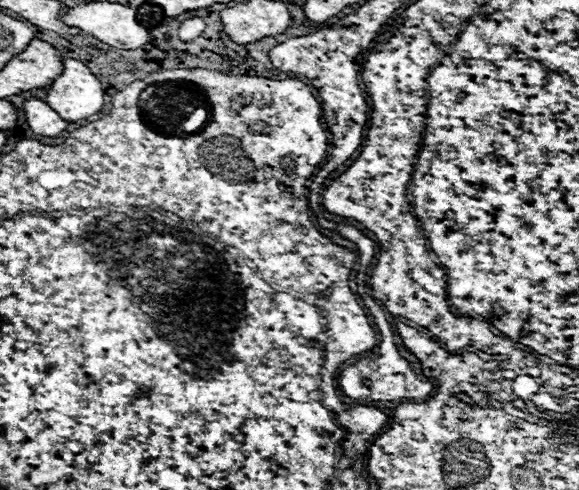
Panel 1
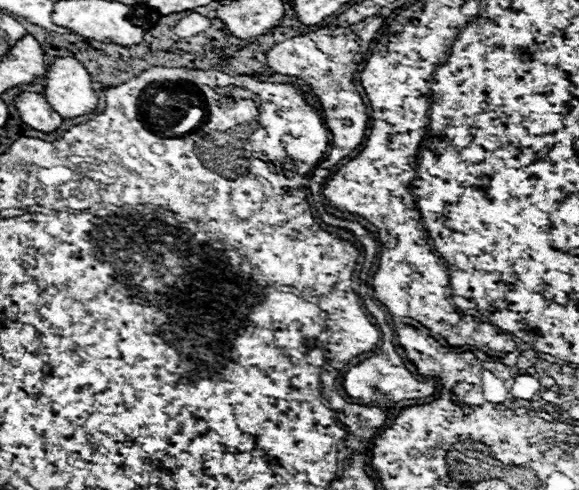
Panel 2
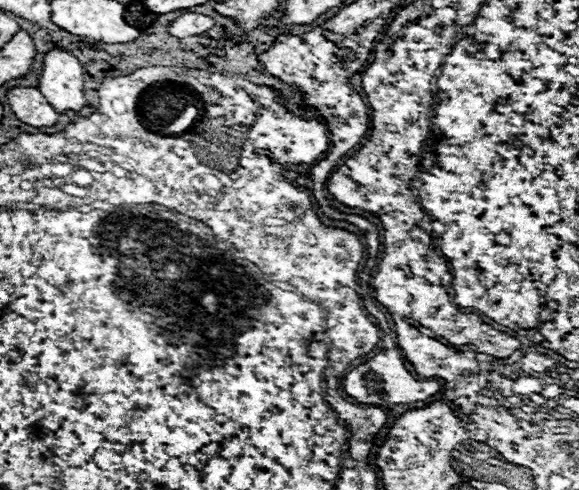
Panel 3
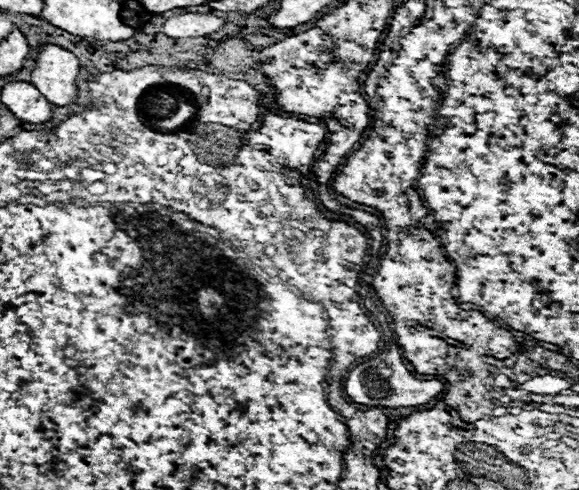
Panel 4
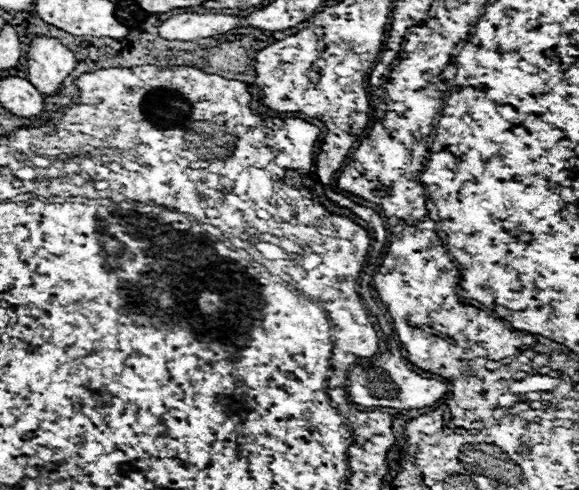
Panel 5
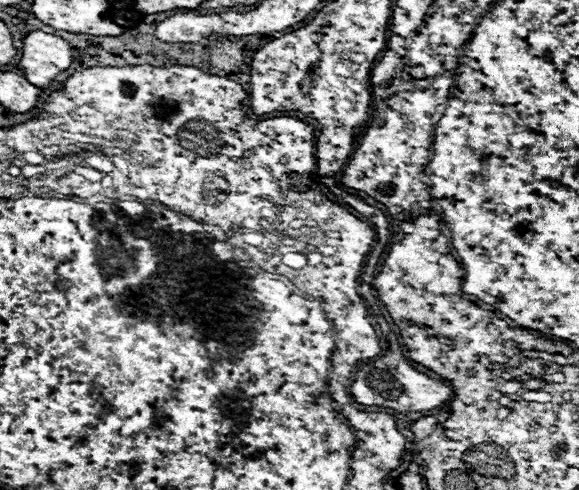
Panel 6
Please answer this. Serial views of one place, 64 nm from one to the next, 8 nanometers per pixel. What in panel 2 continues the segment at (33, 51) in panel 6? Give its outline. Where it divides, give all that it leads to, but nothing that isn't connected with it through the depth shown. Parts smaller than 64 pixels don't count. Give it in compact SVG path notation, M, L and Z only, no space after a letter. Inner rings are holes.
M56 58L50 64L44 80L44 98L62 118L84 116L98 106L98 92L76 58Z

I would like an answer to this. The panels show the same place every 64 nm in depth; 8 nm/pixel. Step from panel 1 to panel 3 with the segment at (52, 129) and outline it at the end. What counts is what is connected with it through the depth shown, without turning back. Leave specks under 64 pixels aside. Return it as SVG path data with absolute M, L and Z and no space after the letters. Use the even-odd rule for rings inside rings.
M16 86L8 94L8 104L18 120L24 124L42 128L54 126L58 122L58 112L46 102L38 88L22 88Z

